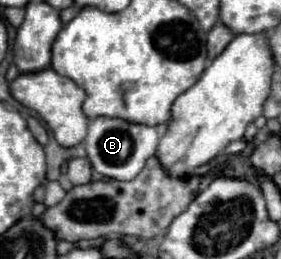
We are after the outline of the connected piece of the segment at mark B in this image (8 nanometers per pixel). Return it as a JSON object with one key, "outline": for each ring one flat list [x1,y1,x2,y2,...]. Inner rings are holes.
{"outline":[[95,118,89,122,89,132,85,138,87,158,99,174,113,180,133,180,145,166,145,162,155,156,159,146,157,130,143,124,131,124,119,118]]}

